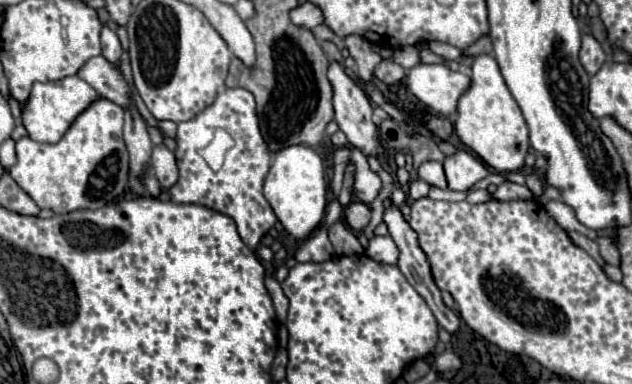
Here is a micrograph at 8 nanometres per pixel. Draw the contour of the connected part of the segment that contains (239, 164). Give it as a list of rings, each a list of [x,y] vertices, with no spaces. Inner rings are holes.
[[[224,88],[218,92],[212,106],[202,110],[192,120],[180,122],[176,130],[176,160],[180,176],[170,188],[170,200],[200,204],[230,216],[238,226],[242,242],[250,250],[256,250],[262,236],[268,234],[268,230],[276,224],[276,214],[272,214],[272,208],[262,194],[262,184],[270,168],[270,150],[260,134],[254,94],[244,88]],[[214,128],[228,130],[236,142],[226,154],[224,166],[218,172],[212,172],[206,160],[198,154],[198,150],[208,146],[212,140]]]

